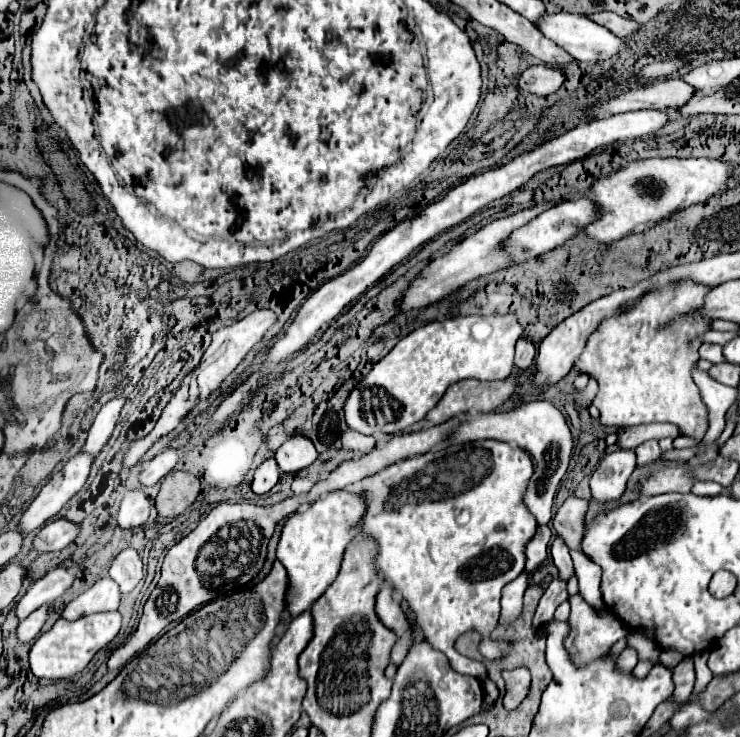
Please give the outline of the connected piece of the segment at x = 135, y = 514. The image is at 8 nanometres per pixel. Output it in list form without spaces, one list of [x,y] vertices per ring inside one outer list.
[[[130,491],[120,505],[118,525],[122,529],[130,529],[142,525],[150,515],[150,499],[144,491]]]

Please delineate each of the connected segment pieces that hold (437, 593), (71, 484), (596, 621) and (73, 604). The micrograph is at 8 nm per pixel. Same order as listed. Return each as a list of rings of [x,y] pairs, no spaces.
[[[482,439],[474,443],[436,447],[424,455],[394,463],[360,483],[366,513],[358,523],[358,531],[370,537],[378,547],[376,571],[380,571],[382,577],[402,593],[422,637],[434,649],[446,653],[454,671],[462,675],[482,679],[486,677],[486,667],[480,661],[458,655],[454,649],[456,639],[470,629],[490,635],[500,619],[502,587],[524,571],[524,549],[538,527],[534,515],[522,501],[532,471],[532,459],[520,447],[496,439]]]
[[[78,453],[64,465],[60,473],[54,473],[20,517],[18,529],[26,535],[34,529],[40,529],[50,517],[54,517],[68,503],[68,499],[82,489],[84,481],[88,479],[92,461],[94,459],[88,455]]]
[[[580,593],[572,595],[568,601],[570,601],[570,605],[572,605],[572,613],[570,613],[570,619],[568,619],[572,631],[570,631],[568,639],[566,639],[566,649],[572,653],[572,657],[574,657],[576,663],[582,665],[582,663],[588,663],[588,661],[600,657],[600,655],[606,653],[618,639],[622,639],[622,637],[628,635],[628,627],[626,627],[616,615],[612,615],[610,611],[604,611],[604,609],[594,609],[592,605],[588,605],[588,603],[582,599]]]
[[[104,577],[96,581],[88,591],[84,591],[80,597],[70,601],[62,613],[64,619],[74,621],[84,615],[102,613],[102,611],[116,611],[120,605],[120,589],[118,583],[110,577]]]

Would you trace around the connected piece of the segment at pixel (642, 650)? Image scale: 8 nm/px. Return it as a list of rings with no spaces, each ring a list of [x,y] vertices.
[[[630,633],[630,635],[628,635],[628,645],[630,645],[630,647],[634,647],[634,649],[638,649],[640,659],[654,659],[654,661],[658,663],[660,647],[658,647],[656,643],[652,643],[652,641],[648,641],[648,639],[640,637],[640,635]]]

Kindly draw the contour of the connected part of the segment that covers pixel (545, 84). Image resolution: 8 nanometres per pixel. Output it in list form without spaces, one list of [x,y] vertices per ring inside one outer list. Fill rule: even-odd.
[[[542,63],[542,65],[530,65],[522,73],[518,85],[520,85],[520,89],[524,89],[528,93],[546,97],[546,95],[554,93],[556,89],[560,89],[560,85],[564,81],[566,81],[566,75],[560,67],[550,67],[550,65]]]

